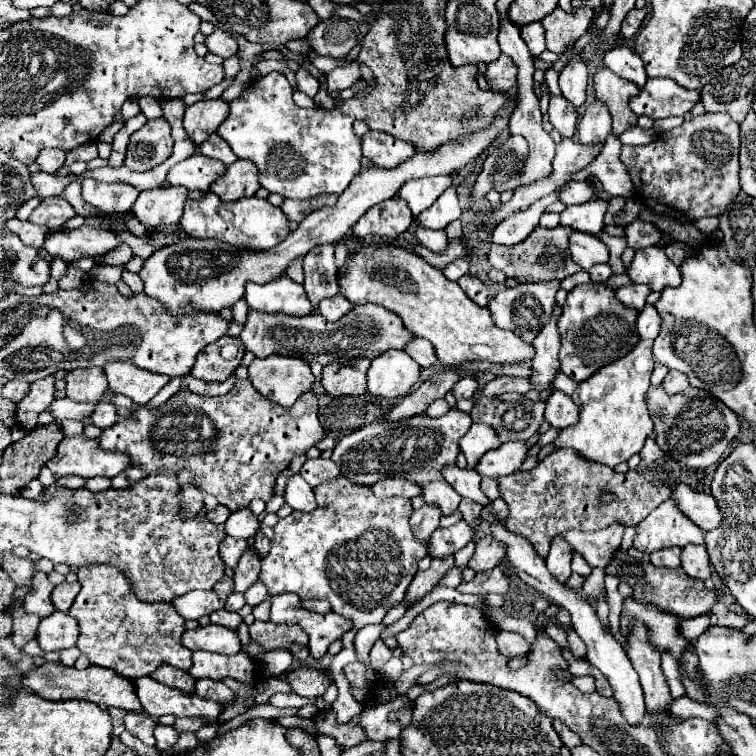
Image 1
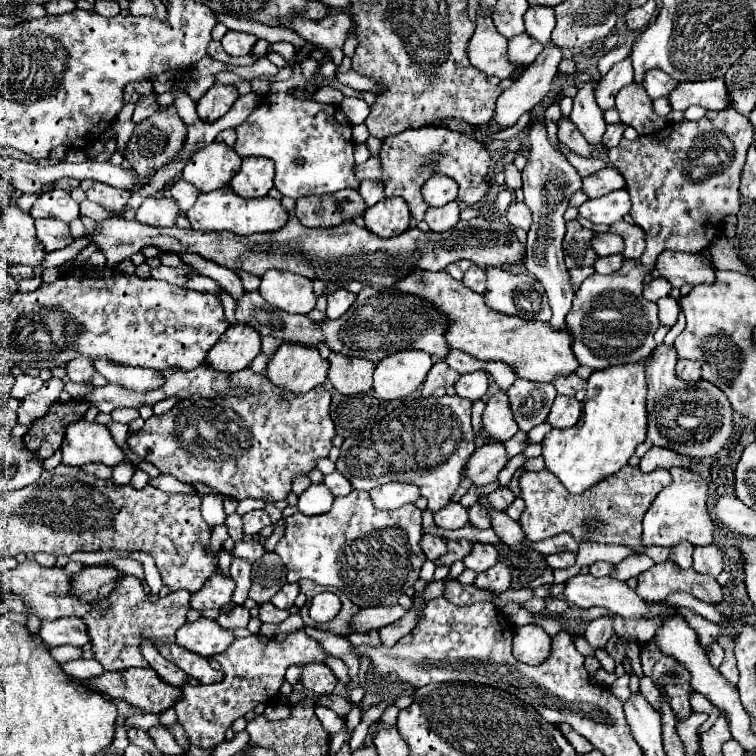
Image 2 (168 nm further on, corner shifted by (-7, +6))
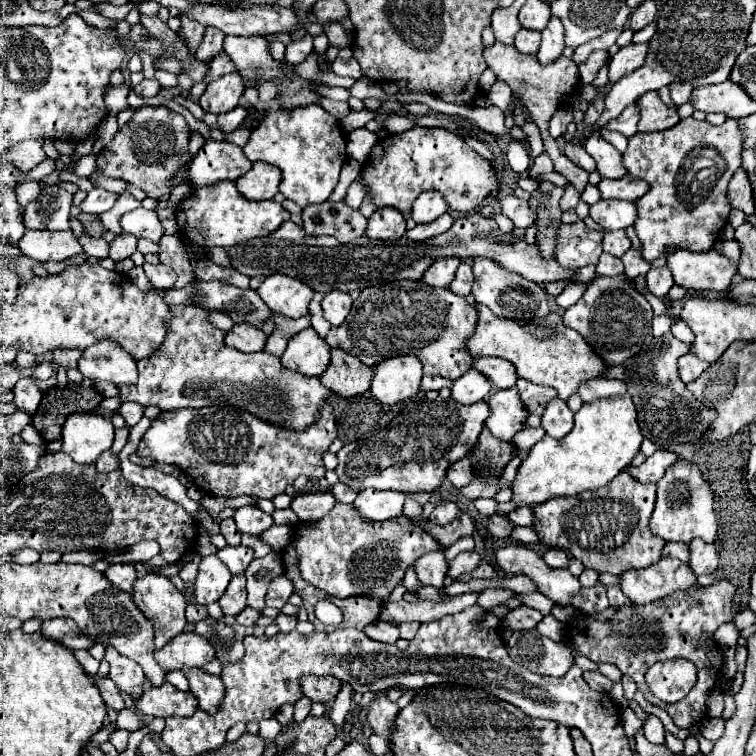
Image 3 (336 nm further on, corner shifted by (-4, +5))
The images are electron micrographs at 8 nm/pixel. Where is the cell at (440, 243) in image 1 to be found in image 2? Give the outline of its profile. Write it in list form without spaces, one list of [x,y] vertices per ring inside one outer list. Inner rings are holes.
[[[427,125],[419,129],[407,129],[403,133],[383,139],[379,161],[383,169],[385,195],[403,197],[415,219],[421,219],[427,211],[427,203],[421,201],[421,187],[435,173],[443,173],[453,178],[459,185],[457,200],[467,205],[472,206],[478,203],[489,191],[489,181],[485,177],[489,173],[491,155],[487,147],[479,141],[469,139],[467,135],[461,135],[457,131],[449,131],[443,127]],[[431,163],[435,163],[435,167],[429,167]]]

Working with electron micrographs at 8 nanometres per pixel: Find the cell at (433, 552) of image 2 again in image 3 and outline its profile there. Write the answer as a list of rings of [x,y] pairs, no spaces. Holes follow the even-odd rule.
[[[432,550],[428,554],[424,554],[418,562],[416,562],[416,576],[424,586],[442,586],[442,580],[446,576],[448,564],[444,560],[444,552],[442,550]]]

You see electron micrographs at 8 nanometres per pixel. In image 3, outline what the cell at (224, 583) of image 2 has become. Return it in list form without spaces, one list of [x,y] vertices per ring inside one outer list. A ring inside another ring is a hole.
[[[206,556],[200,562],[198,578],[194,584],[194,598],[198,604],[206,606],[210,602],[218,602],[230,584],[230,570],[216,556]]]

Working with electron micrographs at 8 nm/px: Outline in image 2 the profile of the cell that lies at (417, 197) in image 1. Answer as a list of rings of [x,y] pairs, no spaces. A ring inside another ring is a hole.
[[[435,175],[435,177],[431,177],[425,185],[423,185],[423,189],[421,189],[421,193],[423,193],[423,199],[425,199],[425,203],[429,205],[429,207],[443,207],[443,205],[447,205],[449,201],[455,201],[457,199],[457,185],[455,185],[455,181],[451,181],[449,177],[445,177],[445,175]]]

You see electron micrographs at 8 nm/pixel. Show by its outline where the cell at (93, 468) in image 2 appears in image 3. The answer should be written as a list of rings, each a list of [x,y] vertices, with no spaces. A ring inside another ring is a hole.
[[[104,452],[104,454],[96,460],[96,470],[100,470],[102,474],[108,474],[108,472],[112,472],[112,470],[118,470],[118,466],[120,466],[120,460],[118,460],[118,456],[114,456],[112,452]]]

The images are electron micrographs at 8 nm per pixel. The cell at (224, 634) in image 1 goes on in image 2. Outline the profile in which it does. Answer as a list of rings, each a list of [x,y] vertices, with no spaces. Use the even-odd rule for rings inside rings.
[[[201,617],[195,623],[185,623],[177,631],[177,643],[183,649],[193,651],[201,657],[213,657],[215,653],[223,653],[233,639],[235,637],[231,637],[227,629],[219,627],[217,621],[211,621],[205,617]]]

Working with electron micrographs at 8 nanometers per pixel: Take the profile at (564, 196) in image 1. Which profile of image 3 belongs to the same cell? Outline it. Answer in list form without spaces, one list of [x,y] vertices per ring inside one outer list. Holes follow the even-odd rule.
[[[624,174],[624,178],[618,180],[600,180],[598,190],[602,194],[602,198],[620,198],[620,200],[638,200],[642,194],[646,194],[648,184],[644,180],[636,180],[630,174]]]

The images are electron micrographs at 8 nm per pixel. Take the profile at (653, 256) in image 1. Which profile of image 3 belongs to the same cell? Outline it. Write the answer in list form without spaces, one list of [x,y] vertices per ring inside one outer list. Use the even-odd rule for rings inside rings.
[[[674,250],[666,262],[674,282],[686,290],[716,290],[722,292],[730,286],[736,274],[736,264],[716,250],[688,252]]]

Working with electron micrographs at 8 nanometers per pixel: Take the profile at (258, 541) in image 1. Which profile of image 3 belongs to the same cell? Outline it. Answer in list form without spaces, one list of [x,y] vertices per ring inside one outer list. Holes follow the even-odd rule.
[[[224,546],[216,552],[216,556],[228,566],[228,570],[232,574],[240,574],[246,570],[246,566],[250,564],[254,552],[248,546]]]

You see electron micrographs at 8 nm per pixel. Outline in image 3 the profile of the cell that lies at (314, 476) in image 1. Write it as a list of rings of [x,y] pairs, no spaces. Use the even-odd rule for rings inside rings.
[[[338,482],[338,484],[332,486],[332,494],[336,496],[338,502],[344,502],[344,504],[352,504],[354,498],[356,498],[356,492],[350,486],[344,486],[342,482]]]

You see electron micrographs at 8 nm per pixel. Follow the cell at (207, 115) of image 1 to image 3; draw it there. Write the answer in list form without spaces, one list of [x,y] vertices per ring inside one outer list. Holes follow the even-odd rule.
[[[234,72],[234,74],[222,76],[222,78],[210,82],[206,92],[200,98],[200,106],[204,108],[204,112],[210,112],[210,114],[228,112],[238,106],[242,92],[244,92],[244,82],[242,82],[240,74]]]

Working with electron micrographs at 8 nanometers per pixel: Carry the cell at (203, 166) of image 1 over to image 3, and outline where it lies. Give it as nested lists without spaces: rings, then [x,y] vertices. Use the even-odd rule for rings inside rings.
[[[210,138],[190,162],[188,176],[194,188],[204,188],[222,180],[238,180],[240,174],[246,174],[250,168],[252,162],[240,146]]]

